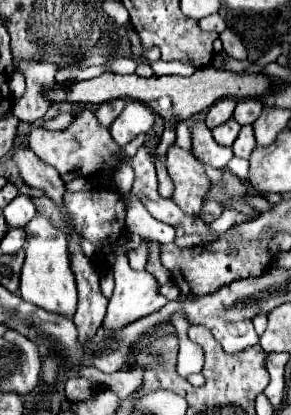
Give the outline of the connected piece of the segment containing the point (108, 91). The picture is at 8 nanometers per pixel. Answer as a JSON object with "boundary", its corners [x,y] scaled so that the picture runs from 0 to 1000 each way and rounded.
{"boundary":[[[729,157],[715,161],[687,161],[667,181],[653,186],[619,186],[619,181],[564,181],[564,186],[474,186],[467,176],[454,181],[399,181],[399,176],[351,176],[344,186],[323,186],[309,195],[261,195],[261,200],[234,200],[234,205],[199,205],[179,219],[151,219],[151,239],[165,239],[172,248],[275,248],[275,253],[344,253],[385,239],[412,239],[412,234],[440,234],[454,243],[481,243],[495,253],[509,253],[522,267],[536,267],[543,277],[557,277],[570,287],[570,311],[550,330],[543,345],[543,364],[529,373],[529,402],[536,402],[536,422],[543,422],[543,465],[557,475],[584,475],[591,470],[591,436],[570,417],[570,364],[584,349],[598,349],[605,320],[598,320],[598,301],[612,292],[653,287],[667,277],[680,277],[687,267],[715,263],[729,248],[742,248],[749,239],[770,234],[818,234],[818,239],[845,239],[845,234],[893,234],[907,224],[921,224],[935,214],[935,195],[921,195],[907,181],[825,181],[825,176],[790,176],[790,171],[756,171],[735,166]]]}

